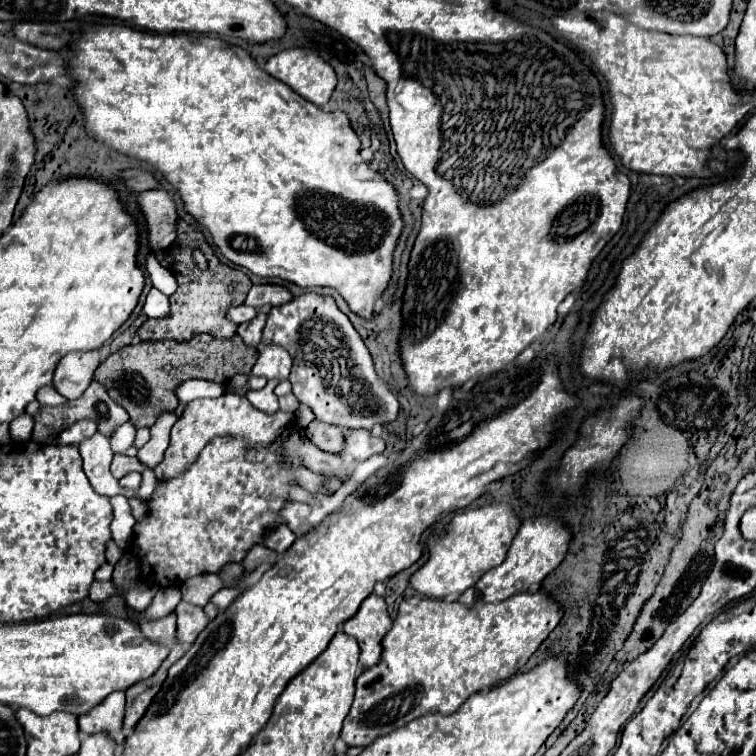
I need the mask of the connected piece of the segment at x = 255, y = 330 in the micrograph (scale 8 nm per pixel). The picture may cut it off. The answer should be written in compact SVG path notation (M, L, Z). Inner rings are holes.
M259 312L259 316L251 322L251 324L239 324L237 334L243 338L243 342L251 348L257 348L261 344L261 332L263 332L263 324L265 324L265 316L263 312Z

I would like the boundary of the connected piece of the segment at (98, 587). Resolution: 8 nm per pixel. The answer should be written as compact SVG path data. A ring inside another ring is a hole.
M93 582L91 590L89 590L89 598L97 604L107 600L107 582Z

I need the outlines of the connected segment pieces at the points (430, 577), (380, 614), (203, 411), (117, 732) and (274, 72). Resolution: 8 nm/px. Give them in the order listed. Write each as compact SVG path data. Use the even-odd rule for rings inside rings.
M491 504L477 510L465 510L455 514L445 538L431 540L431 558L419 568L409 584L427 598L447 598L449 594L463 594L471 588L485 572L499 566L521 526L513 508L507 504Z
M371 594L363 600L359 612L343 624L343 632L353 636L361 648L363 668L371 668L381 660L381 640L391 630L393 622L387 614L387 604L383 598Z
M223 394L219 398L201 398L193 400L187 404L185 414L177 420L177 424L171 428L171 444L165 452L165 460L153 470L159 480L171 478L175 474L181 474L187 470L193 460L199 456L203 446L217 438L217 436L237 436L237 438L249 438L251 442L257 444L269 444L269 440L277 440L277 436L283 432L285 426L293 422L293 416L287 412L275 412L275 414L265 414L251 406L247 398L241 398L237 394Z
M113 692L91 712L79 716L79 730L87 736L105 732L119 746L125 740L125 734L121 732L123 712L125 712L125 692Z
M291 48L271 56L265 72L285 82L315 106L325 106L337 86L335 70L307 48Z

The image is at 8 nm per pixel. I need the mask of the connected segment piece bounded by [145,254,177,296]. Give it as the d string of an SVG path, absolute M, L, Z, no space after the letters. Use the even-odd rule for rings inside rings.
M149 254L147 264L145 264L145 270L147 270L147 274L151 276L151 282L153 282L153 286L155 286L157 290L161 290L161 292L167 294L167 296L175 294L175 290L177 290L177 280L175 280L173 272L167 270L167 268L163 268L163 266L157 262L155 254Z

